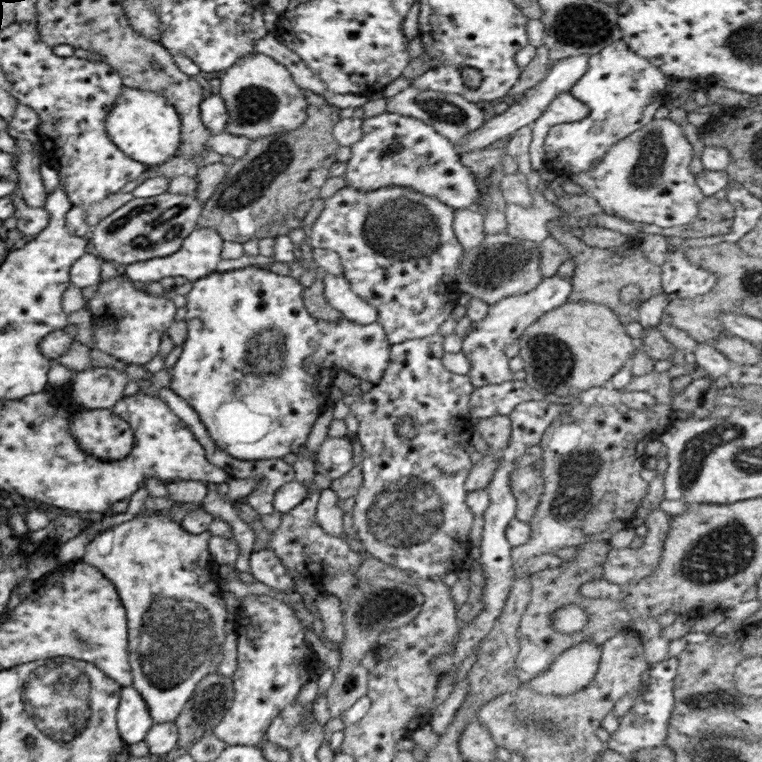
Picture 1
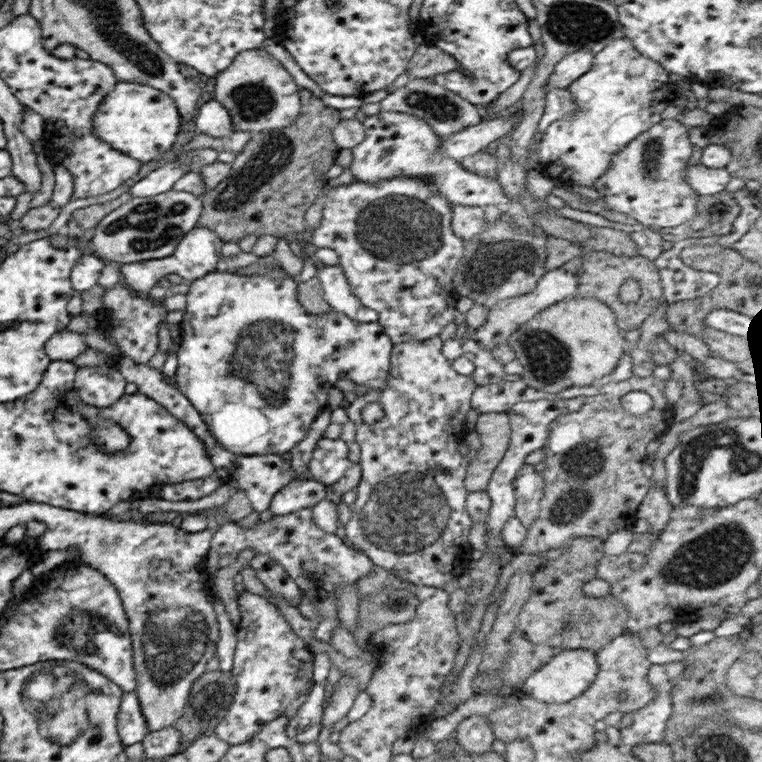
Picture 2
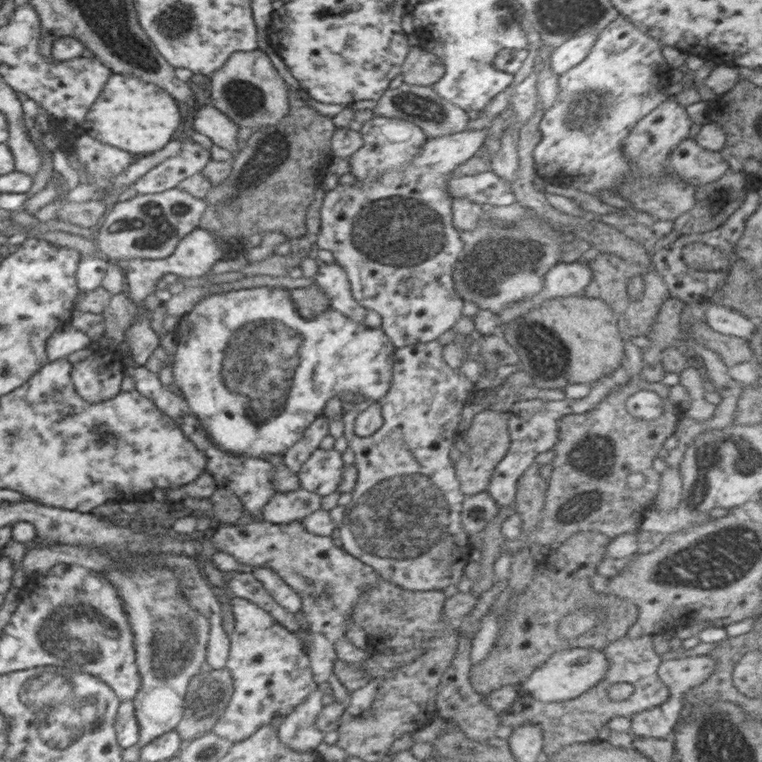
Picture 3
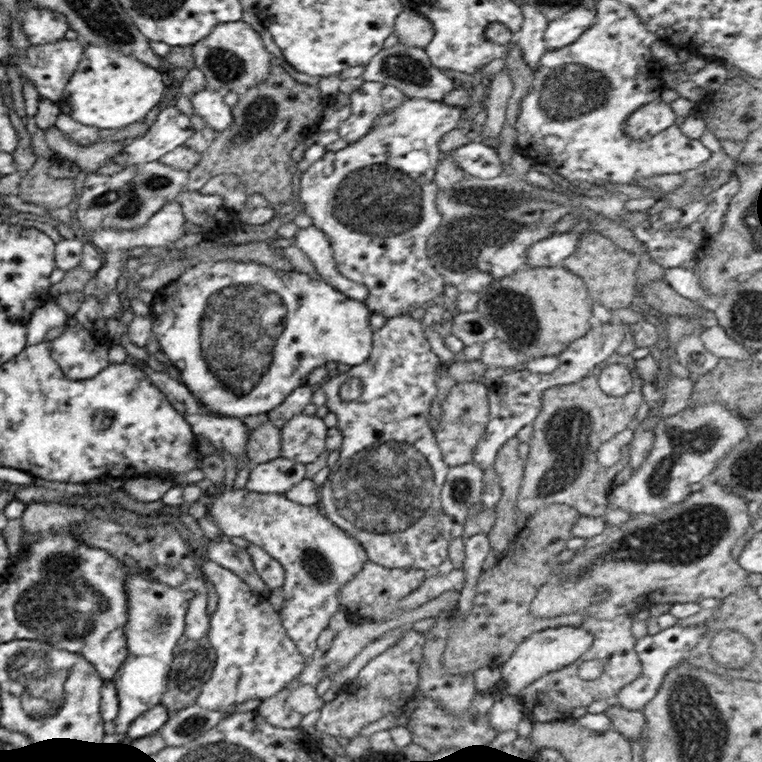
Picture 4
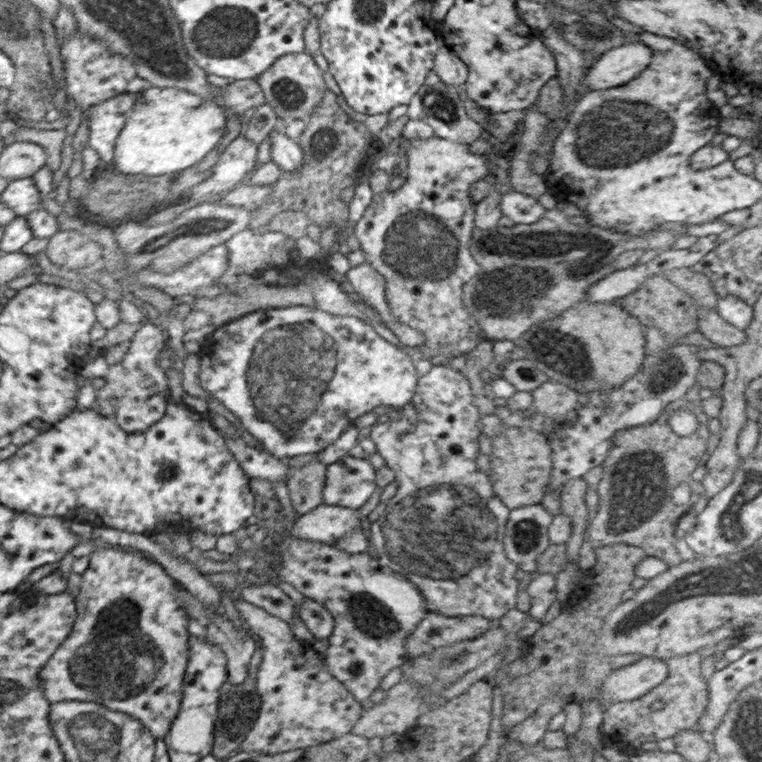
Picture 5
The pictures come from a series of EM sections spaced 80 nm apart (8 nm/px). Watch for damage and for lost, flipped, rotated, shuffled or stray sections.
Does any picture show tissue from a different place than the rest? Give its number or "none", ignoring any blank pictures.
none

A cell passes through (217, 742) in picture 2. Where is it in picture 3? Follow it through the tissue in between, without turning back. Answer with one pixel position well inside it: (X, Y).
(210, 749)

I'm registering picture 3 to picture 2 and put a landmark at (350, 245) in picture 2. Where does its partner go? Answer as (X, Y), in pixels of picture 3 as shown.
(351, 249)

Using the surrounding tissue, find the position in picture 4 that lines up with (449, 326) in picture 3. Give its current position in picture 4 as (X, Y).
(427, 300)

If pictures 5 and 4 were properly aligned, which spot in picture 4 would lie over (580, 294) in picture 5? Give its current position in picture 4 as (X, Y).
(531, 250)

